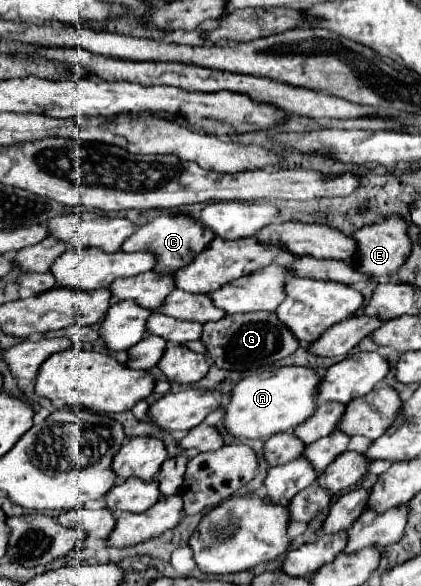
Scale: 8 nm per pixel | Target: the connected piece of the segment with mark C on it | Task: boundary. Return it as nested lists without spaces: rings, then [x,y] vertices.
[[[159,216],[151,220],[149,224],[137,228],[125,242],[123,242],[123,252],[151,252],[157,256],[155,272],[157,274],[173,274],[179,268],[187,266],[197,252],[201,252],[211,240],[213,232],[207,226],[201,226],[199,220],[193,220],[189,216]]]

